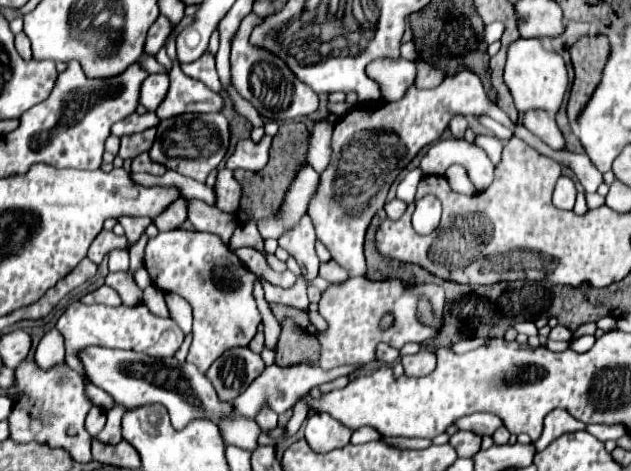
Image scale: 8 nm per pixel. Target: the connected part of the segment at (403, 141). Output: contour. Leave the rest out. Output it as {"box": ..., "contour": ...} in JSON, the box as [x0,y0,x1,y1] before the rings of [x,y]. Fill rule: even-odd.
{"box":[308,69,604,277],"contour":[[[468,69],[452,77],[446,77],[442,85],[434,89],[418,89],[416,85],[412,85],[398,101],[380,101],[378,107],[374,105],[372,109],[356,107],[354,111],[346,113],[342,119],[336,121],[332,133],[330,163],[320,173],[318,189],[308,203],[308,215],[314,223],[316,237],[332,253],[332,259],[336,259],[350,273],[350,277],[366,275],[364,235],[372,217],[378,213],[378,209],[384,207],[390,185],[424,145],[430,145],[440,139],[442,131],[448,127],[450,117],[454,113],[488,115],[494,121],[502,123],[504,127],[512,129],[515,136],[536,151],[566,165],[584,185],[586,193],[594,193],[598,185],[604,181],[602,173],[592,169],[592,163],[586,155],[576,155],[570,151],[554,151],[528,129],[518,123],[512,123],[510,117],[488,99],[480,83],[480,77]],[[460,89],[464,89],[464,93],[458,99]]]}

